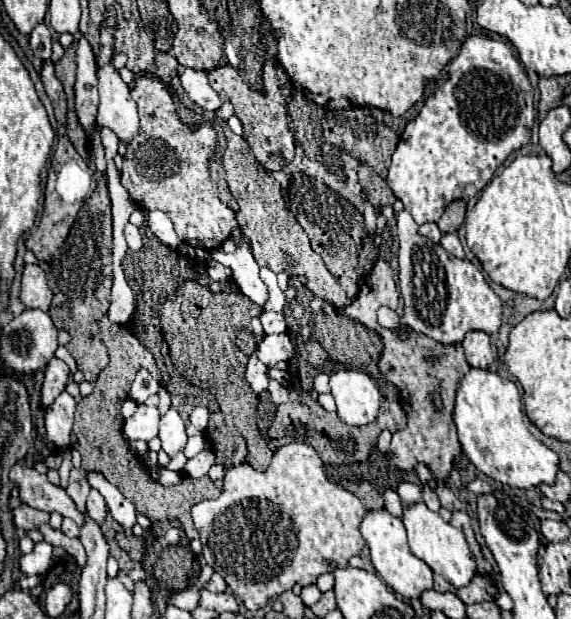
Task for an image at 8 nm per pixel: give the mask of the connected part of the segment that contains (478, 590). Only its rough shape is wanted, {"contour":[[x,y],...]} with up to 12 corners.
{"contour":[[475,575],[471,585],[457,589],[463,603],[493,601],[485,579]]}

